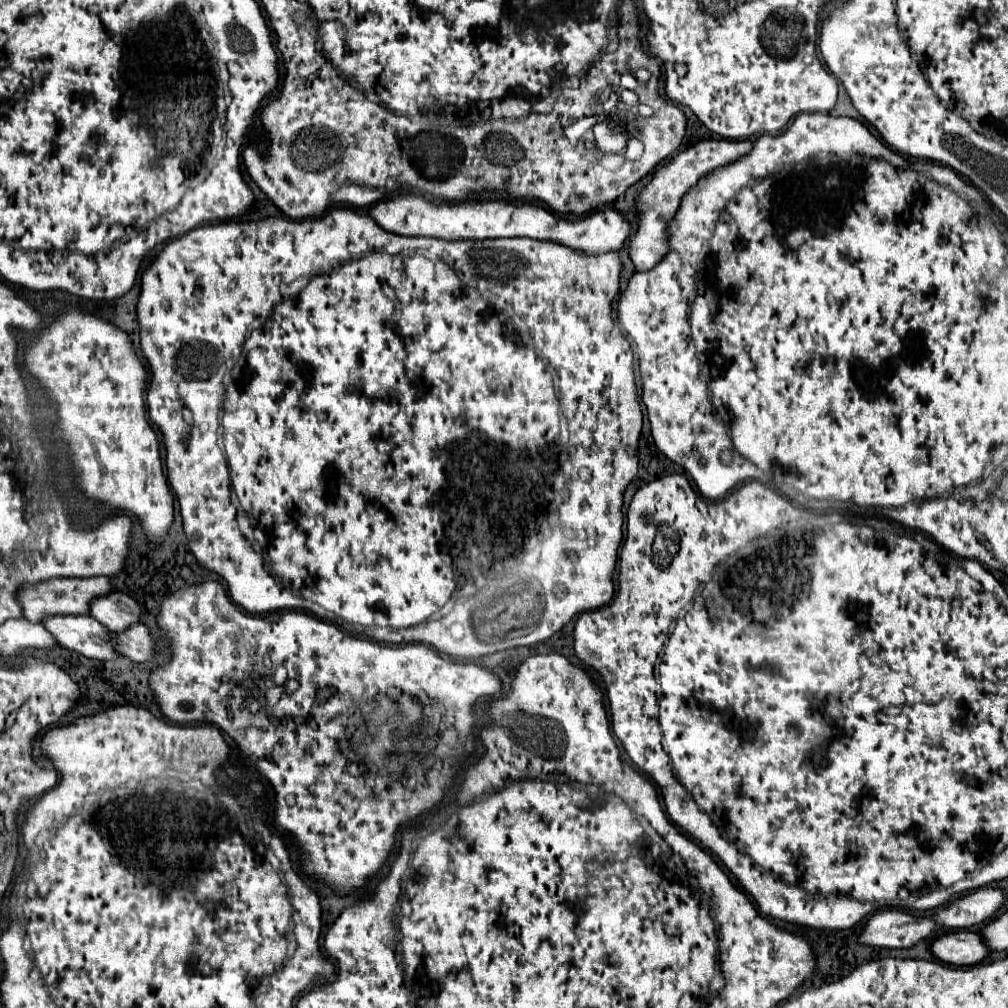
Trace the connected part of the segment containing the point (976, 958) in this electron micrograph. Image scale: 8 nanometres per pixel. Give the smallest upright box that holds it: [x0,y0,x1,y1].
[930,931,992,965]

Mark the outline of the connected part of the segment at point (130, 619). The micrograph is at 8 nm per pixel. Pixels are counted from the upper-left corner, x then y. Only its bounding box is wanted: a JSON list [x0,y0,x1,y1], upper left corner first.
[90,591,142,633]

